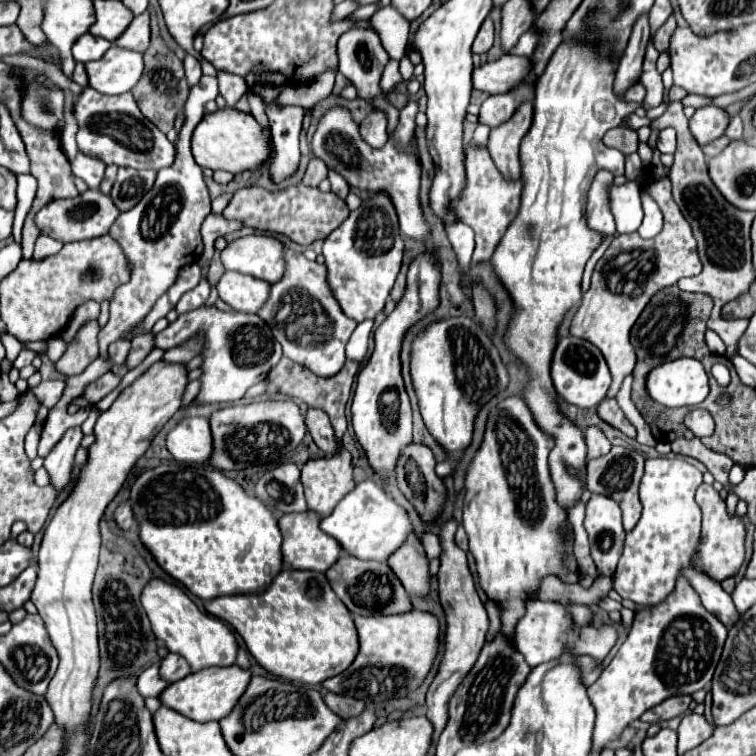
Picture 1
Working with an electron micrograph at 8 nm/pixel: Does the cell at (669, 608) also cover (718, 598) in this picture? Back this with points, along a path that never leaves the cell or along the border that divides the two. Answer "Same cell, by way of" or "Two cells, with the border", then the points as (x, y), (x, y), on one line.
Two cells, with the border (684, 577), (696, 590), (704, 609), (715, 615), (725, 625)

